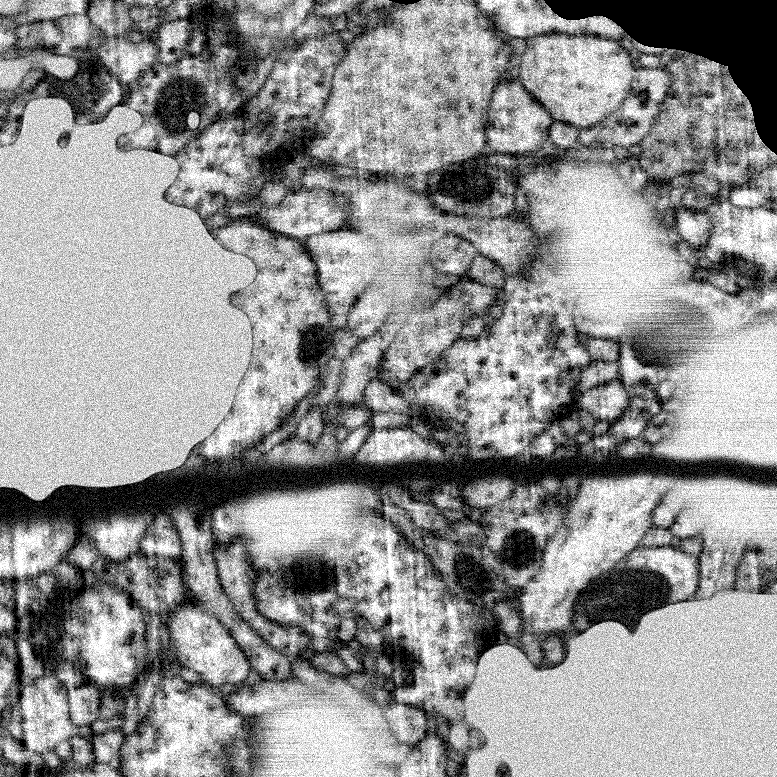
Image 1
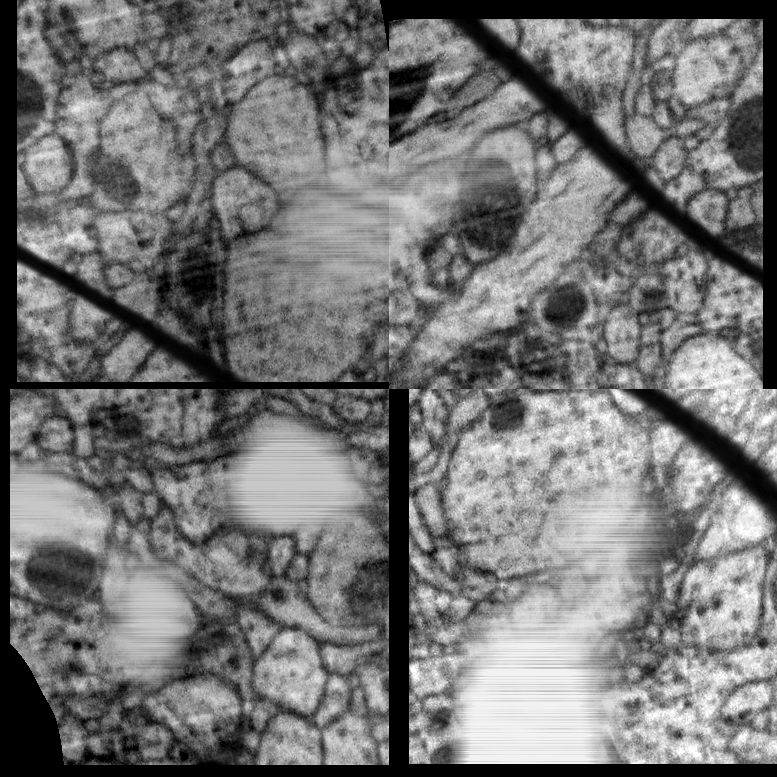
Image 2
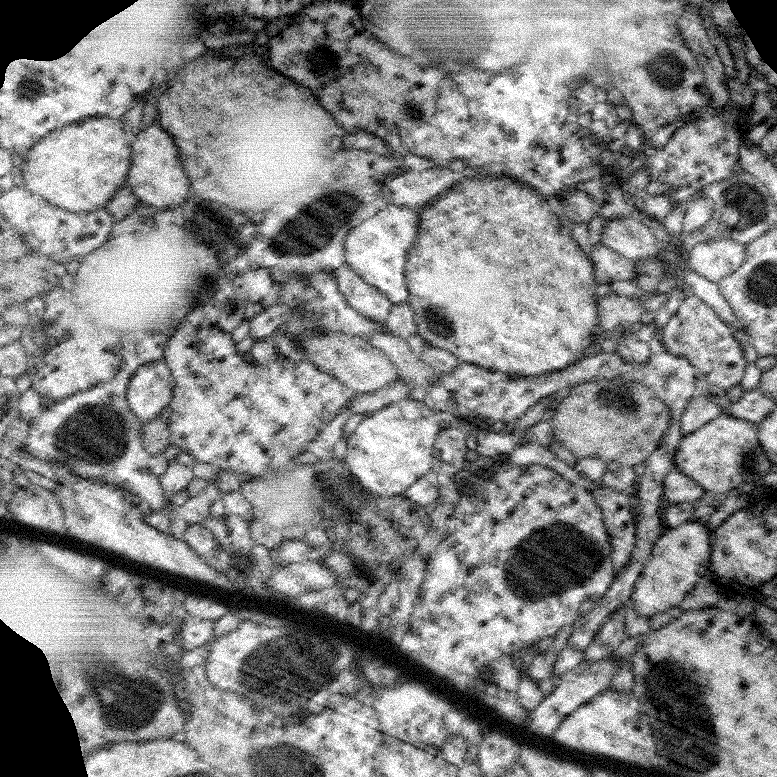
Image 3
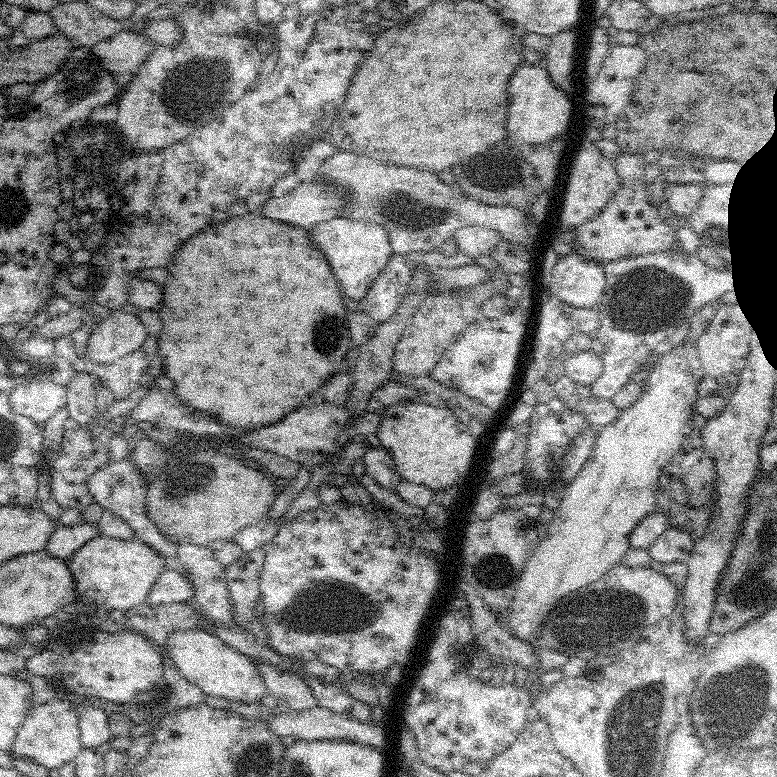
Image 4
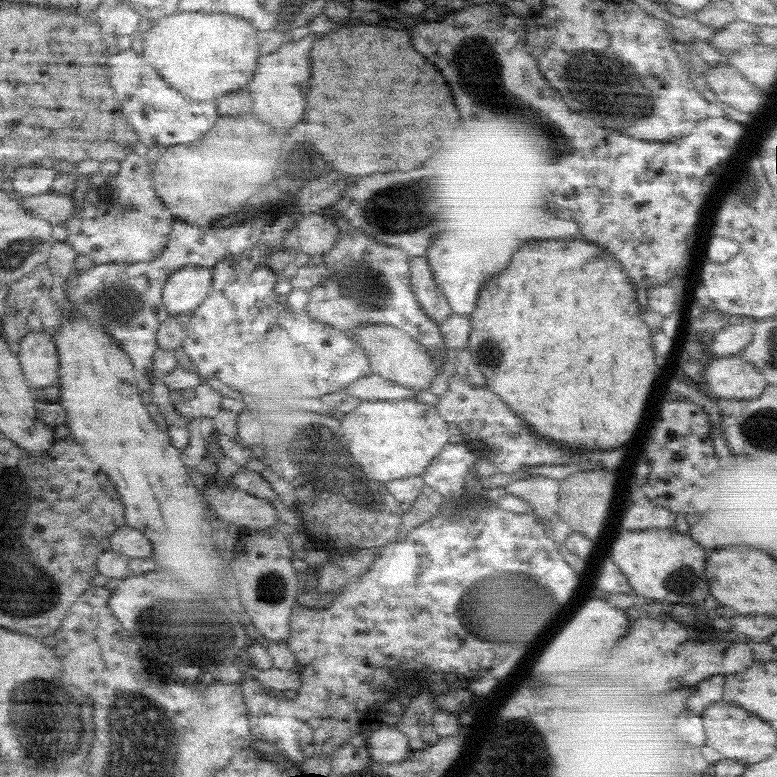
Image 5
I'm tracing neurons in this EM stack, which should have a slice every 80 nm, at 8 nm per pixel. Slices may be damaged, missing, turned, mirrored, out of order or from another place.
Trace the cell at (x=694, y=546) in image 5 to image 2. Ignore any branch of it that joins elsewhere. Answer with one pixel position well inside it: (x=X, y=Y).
(x=291, y=672)

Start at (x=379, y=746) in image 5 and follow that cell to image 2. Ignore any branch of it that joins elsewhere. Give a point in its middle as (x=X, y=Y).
(x=55, y=436)

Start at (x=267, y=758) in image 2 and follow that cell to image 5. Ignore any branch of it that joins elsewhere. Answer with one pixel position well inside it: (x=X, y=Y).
(x=747, y=580)

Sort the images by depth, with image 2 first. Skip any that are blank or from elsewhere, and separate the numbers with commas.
2, 1, 4, 3, 5

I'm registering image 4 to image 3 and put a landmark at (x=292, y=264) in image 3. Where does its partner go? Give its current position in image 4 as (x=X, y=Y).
(x=437, y=233)

